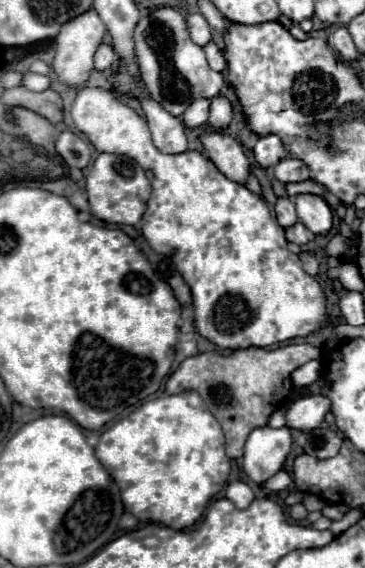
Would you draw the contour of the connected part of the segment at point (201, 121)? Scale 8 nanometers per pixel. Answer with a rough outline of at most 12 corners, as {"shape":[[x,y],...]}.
{"shape":[[194,101],[182,115],[190,129],[206,125],[210,101]]}

